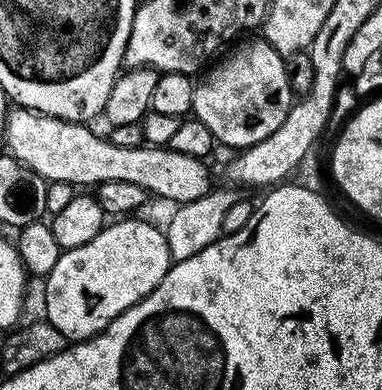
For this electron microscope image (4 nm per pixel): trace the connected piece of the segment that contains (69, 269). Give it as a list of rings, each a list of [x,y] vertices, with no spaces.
[[[116,219],[105,224],[90,243],[61,252],[54,271],[50,271],[44,285],[43,316],[69,342],[85,341],[101,333],[122,311],[138,303],[170,268],[168,244],[163,232],[148,221]]]

